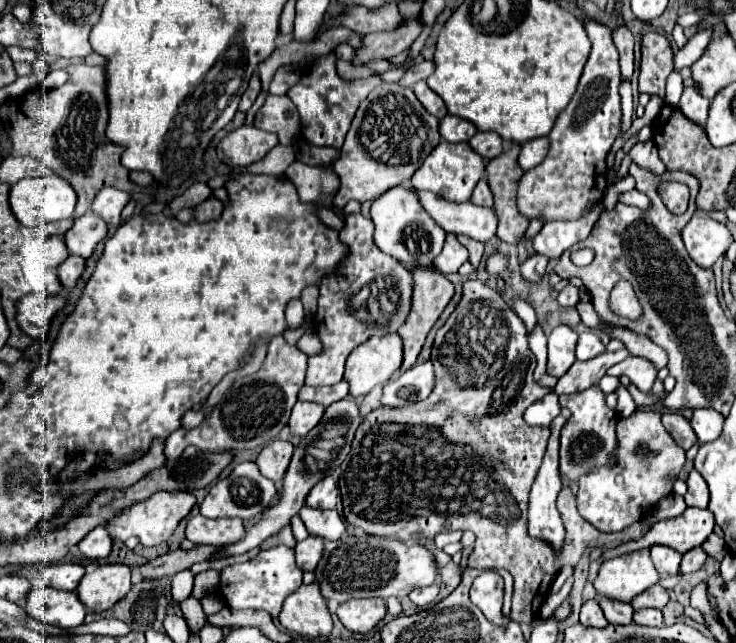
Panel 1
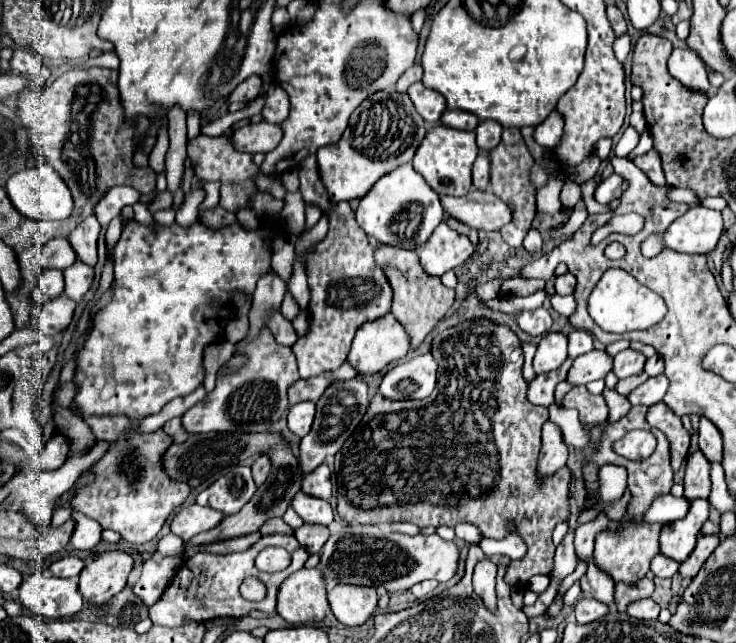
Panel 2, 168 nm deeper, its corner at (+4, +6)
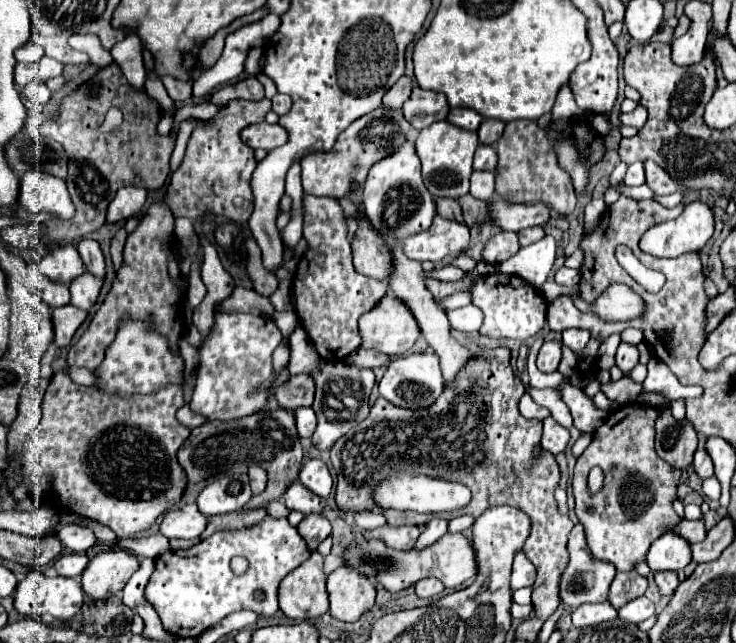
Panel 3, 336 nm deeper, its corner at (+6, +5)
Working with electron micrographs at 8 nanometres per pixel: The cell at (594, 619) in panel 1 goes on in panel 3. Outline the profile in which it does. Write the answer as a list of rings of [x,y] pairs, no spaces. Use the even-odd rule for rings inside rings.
[[[604,601],[604,603],[586,603],[580,605],[572,611],[572,623],[574,627],[590,627],[590,625],[598,625],[602,621],[610,621],[618,617],[616,609]]]

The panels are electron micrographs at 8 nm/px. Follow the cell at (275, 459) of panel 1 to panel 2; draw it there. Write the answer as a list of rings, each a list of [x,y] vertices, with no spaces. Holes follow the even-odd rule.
[[[260,456],[260,458],[252,464],[252,474],[254,474],[256,486],[260,486],[260,484],[266,482],[268,472],[270,472],[270,460],[268,460],[266,456]]]

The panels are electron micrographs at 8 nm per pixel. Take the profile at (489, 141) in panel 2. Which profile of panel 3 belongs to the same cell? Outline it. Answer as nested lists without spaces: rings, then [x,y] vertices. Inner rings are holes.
[[[484,119],[476,133],[478,133],[478,139],[480,139],[482,145],[494,145],[500,139],[502,131],[504,131],[504,123],[502,121],[498,121],[498,119]]]

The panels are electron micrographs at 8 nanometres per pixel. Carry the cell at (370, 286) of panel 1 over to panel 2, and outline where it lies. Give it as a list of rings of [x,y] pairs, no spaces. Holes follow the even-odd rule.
[[[308,156],[298,166],[300,174],[300,194],[306,204],[320,206],[328,216],[328,234],[308,252],[308,286],[310,286],[310,330],[300,338],[292,350],[298,360],[298,370],[302,378],[318,376],[326,370],[336,370],[348,356],[352,338],[360,324],[376,320],[390,312],[392,288],[382,272],[374,264],[374,248],[368,244],[366,232],[356,224],[354,212],[348,202],[332,202],[324,192],[318,178],[316,156]]]

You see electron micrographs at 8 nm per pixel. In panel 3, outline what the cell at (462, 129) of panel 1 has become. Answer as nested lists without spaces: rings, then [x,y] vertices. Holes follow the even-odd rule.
[[[450,109],[448,121],[466,131],[476,131],[478,125],[482,123],[482,115],[476,113],[474,109]]]

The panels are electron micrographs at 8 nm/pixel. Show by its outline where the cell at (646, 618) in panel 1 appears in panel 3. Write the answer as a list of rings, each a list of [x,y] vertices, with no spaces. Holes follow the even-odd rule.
[[[638,597],[618,609],[618,617],[628,623],[642,623],[654,615],[654,603],[646,597]]]

